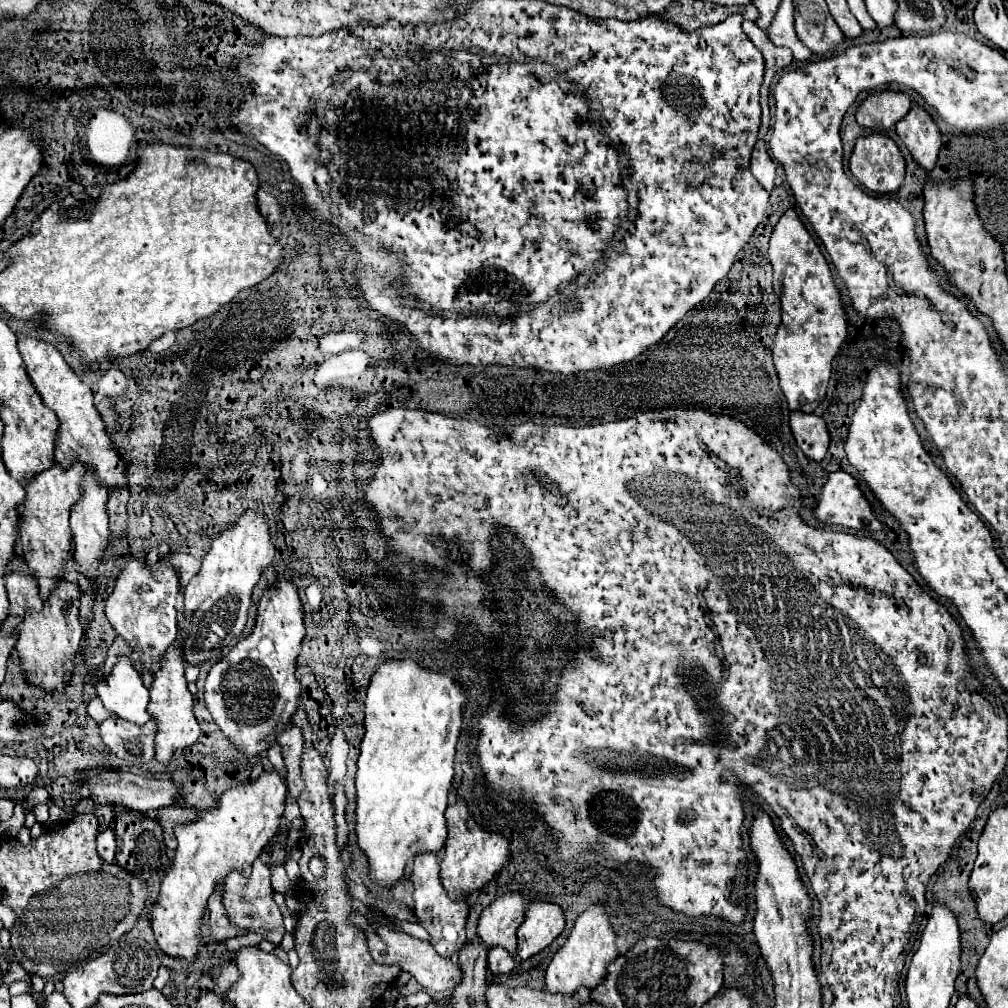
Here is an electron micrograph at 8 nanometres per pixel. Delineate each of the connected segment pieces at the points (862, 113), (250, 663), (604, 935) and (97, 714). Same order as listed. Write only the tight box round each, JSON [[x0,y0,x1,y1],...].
[[856,91,912,131],[206,583,304,757],[546,905,618,995],[88,697,112,723]]

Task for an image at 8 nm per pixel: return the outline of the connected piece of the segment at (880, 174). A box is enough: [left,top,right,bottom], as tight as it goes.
[850,133,904,193]

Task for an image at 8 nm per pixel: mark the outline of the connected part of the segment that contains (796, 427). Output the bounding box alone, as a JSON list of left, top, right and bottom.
[790,411,830,461]

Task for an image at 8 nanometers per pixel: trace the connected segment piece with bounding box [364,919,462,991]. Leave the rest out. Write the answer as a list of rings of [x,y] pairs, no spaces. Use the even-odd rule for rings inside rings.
[[[368,919],[368,925],[370,925],[370,929],[364,929],[364,935],[366,935],[370,955],[376,963],[398,965],[402,971],[416,977],[416,981],[428,991],[446,991],[446,989],[454,989],[460,985],[460,979],[462,979],[460,965],[448,957],[440,957],[428,941],[420,941],[416,937],[406,935],[404,931],[390,929],[374,919]]]

